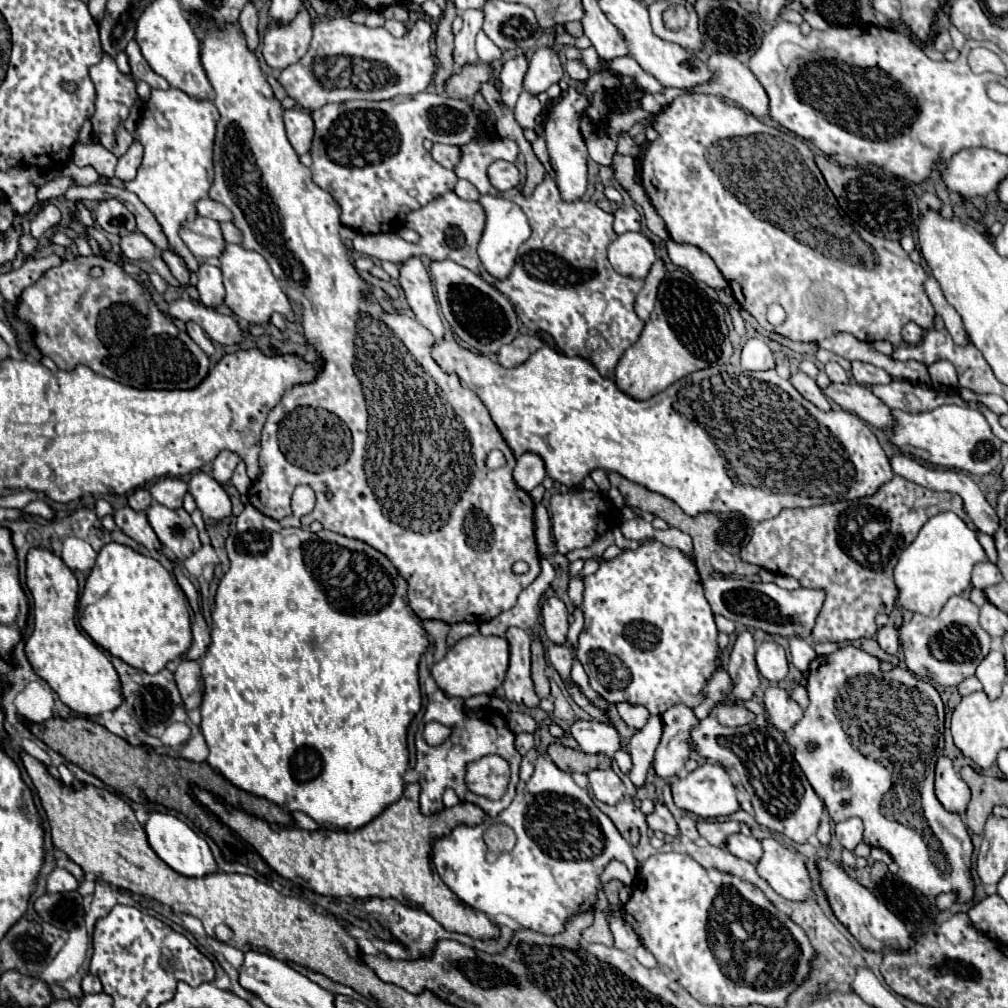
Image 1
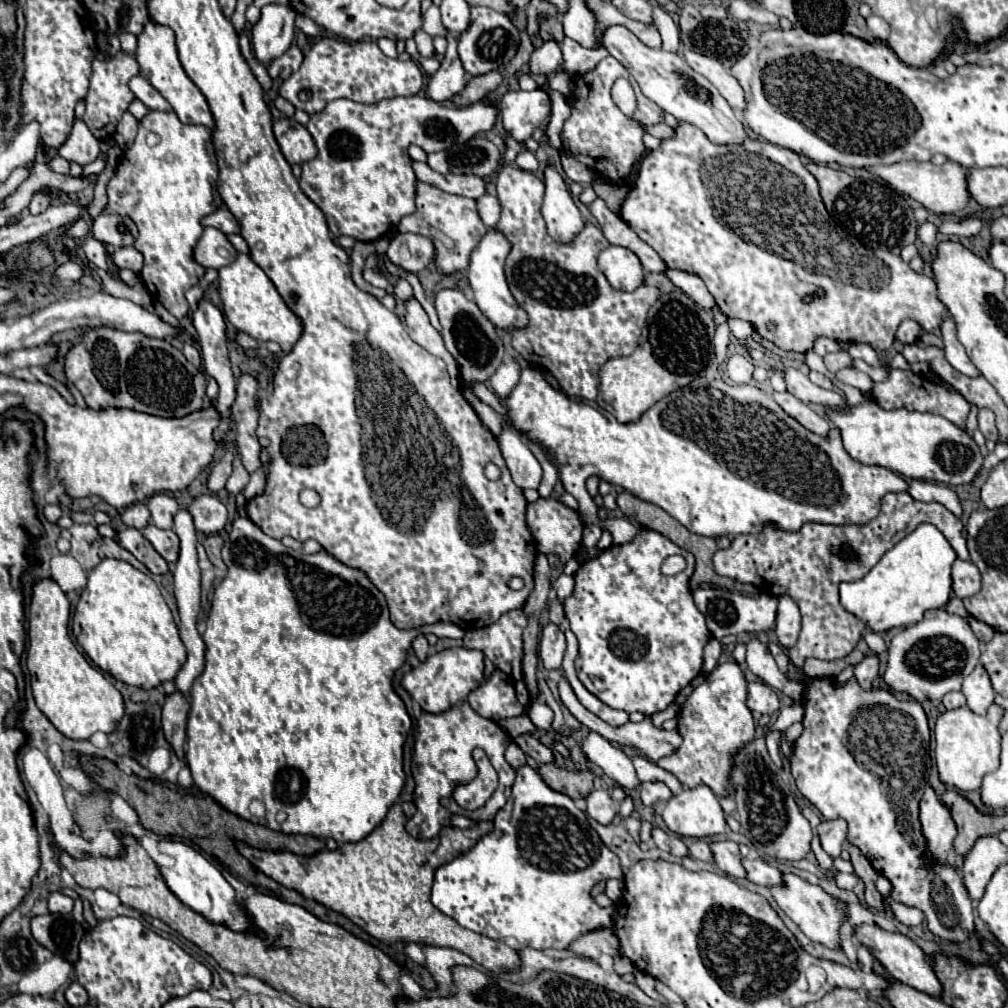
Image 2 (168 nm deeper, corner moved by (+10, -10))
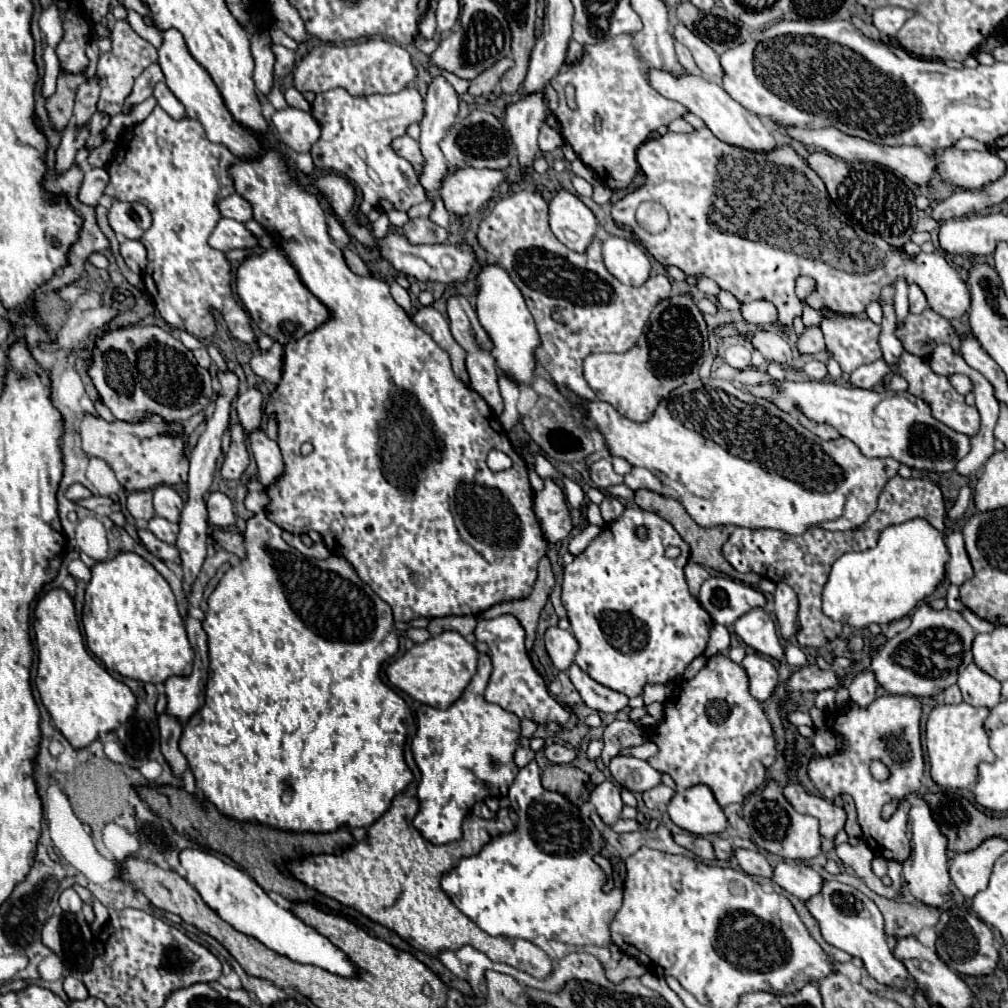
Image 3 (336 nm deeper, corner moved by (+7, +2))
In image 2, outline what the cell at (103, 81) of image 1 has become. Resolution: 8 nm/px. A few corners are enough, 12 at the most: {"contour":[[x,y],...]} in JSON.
{"contour":[[134,55],[94,59],[84,123],[114,137],[140,73]]}

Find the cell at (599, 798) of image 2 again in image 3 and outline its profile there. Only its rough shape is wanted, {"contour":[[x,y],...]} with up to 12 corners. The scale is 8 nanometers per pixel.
{"contour":[[603,781],[591,793],[591,803],[603,823],[615,825],[623,801],[619,785]]}

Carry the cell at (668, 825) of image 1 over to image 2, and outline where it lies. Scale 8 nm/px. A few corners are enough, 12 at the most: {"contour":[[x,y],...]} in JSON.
{"contour":[[652,829],[652,841],[658,849],[676,857],[688,855],[682,839]]}

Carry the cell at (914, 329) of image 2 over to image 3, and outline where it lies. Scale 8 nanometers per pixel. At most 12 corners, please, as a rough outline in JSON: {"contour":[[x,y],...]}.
{"contour":[[909,285],[909,311],[921,313],[927,299],[917,285]]}

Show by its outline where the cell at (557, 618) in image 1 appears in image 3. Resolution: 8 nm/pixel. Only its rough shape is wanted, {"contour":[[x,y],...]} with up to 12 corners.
{"contour":[[559,627],[547,629],[545,647],[553,665],[567,671],[579,649]]}

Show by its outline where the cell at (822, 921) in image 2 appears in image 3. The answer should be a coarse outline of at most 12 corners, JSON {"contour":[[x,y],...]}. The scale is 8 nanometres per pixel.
{"contour":[[839,881],[807,901],[827,943],[891,987],[907,977],[883,917]]}

